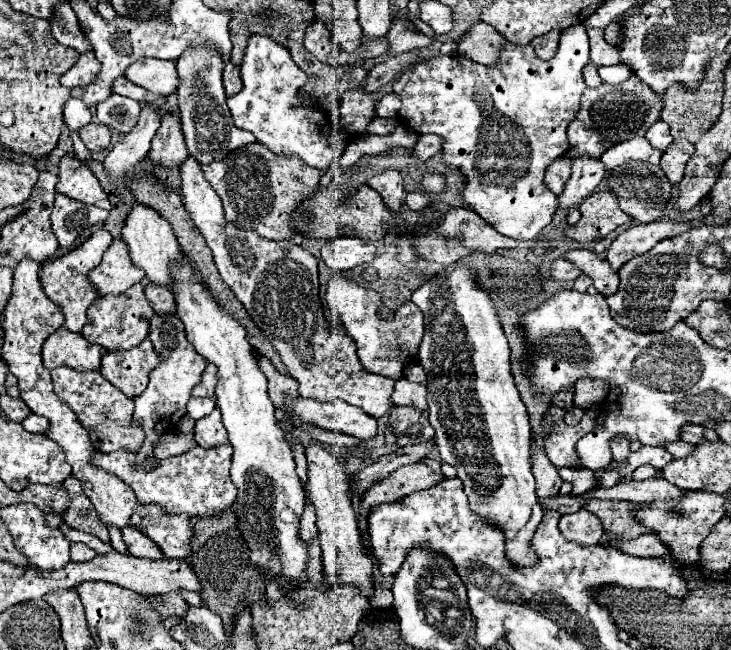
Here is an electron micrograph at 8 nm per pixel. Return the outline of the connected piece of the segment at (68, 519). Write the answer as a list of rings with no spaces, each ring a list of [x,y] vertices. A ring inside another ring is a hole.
[[[70,476],[64,480],[64,488],[70,496],[70,506],[68,510],[62,514],[62,520],[76,530],[88,532],[96,538],[100,538],[102,542],[110,542],[108,536],[108,528],[104,524],[100,524],[100,518],[96,516],[96,510],[92,508],[92,502],[88,500],[88,496],[82,492],[82,484],[78,478]]]

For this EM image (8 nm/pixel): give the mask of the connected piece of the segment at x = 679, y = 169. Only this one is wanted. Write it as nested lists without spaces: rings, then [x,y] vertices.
[[[688,140],[672,142],[672,146],[662,154],[660,168],[664,170],[664,174],[672,184],[680,184],[680,180],[684,178],[686,162],[690,160],[692,154],[694,154],[694,146]]]

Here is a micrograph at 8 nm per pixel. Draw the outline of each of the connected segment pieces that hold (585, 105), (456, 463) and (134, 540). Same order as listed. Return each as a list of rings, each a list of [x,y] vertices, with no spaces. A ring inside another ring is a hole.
[[[630,76],[624,84],[610,86],[602,84],[600,88],[594,90],[584,90],[582,94],[582,104],[568,126],[568,140],[570,140],[570,150],[568,154],[572,158],[578,156],[588,156],[588,158],[600,158],[610,146],[630,140],[634,136],[644,136],[646,130],[660,120],[660,96],[656,96],[646,84],[642,84],[636,76]]]
[[[456,262],[452,268],[428,278],[428,282],[412,294],[412,302],[424,314],[426,334],[420,344],[420,364],[428,374],[428,418],[436,428],[434,442],[440,458],[458,470],[458,478],[470,500],[470,510],[504,532],[506,558],[516,566],[532,566],[536,564],[536,552],[530,540],[542,522],[544,508],[538,504],[534,492],[530,418],[510,374],[510,346],[496,314],[492,292],[478,284],[478,270],[474,266]]]
[[[128,526],[128,528],[122,528],[122,536],[132,556],[148,558],[148,560],[164,560],[164,552],[158,548],[158,544],[148,536],[144,536],[140,530]]]

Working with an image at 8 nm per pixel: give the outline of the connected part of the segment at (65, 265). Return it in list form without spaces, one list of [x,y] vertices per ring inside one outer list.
[[[96,230],[82,246],[74,248],[66,256],[56,258],[56,260],[52,260],[52,262],[48,262],[48,264],[42,266],[42,272],[40,272],[42,288],[48,294],[48,298],[52,302],[56,302],[56,306],[60,306],[64,310],[66,328],[72,330],[72,332],[80,332],[84,328],[84,324],[86,324],[86,310],[88,310],[88,272],[100,264],[100,256],[104,256],[104,252],[112,244],[112,240],[114,238],[112,238],[112,234],[108,230]]]

